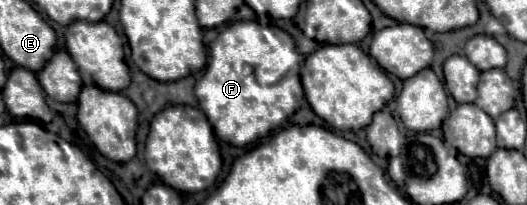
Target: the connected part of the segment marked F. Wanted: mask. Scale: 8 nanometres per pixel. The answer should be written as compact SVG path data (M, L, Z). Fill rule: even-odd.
M255 20L233 22L209 44L209 62L205 76L195 85L195 96L198 107L207 114L217 138L233 146L247 146L267 136L283 120L287 120L304 99L304 91L298 70L300 60L304 57L293 46L293 38L273 25L261 25ZM231 60L243 60L243 66L233 66Z

